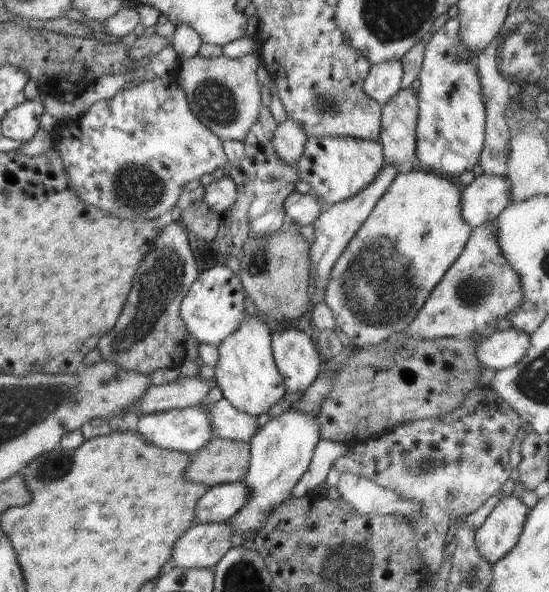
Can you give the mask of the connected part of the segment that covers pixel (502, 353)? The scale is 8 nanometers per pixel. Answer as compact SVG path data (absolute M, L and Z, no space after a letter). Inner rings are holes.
M514 328L494 330L477 343L477 356L484 368L498 371L519 364L530 346L528 334Z

